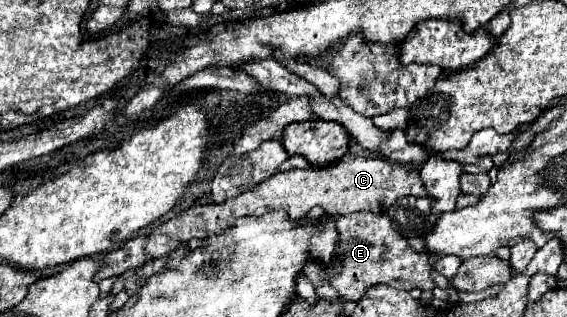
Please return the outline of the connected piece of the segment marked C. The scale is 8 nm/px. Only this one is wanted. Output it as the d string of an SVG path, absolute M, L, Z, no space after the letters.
M353 157L345 159L333 167L323 169L291 169L279 171L269 179L263 179L253 189L241 193L239 197L227 199L221 205L197 205L191 207L171 221L159 225L147 239L147 253L151 257L165 257L175 251L181 243L193 239L207 239L211 235L221 235L227 231L239 217L253 215L261 217L271 211L287 211L289 219L297 221L305 217L311 207L319 205L329 215L349 215L355 211L371 211L371 213L385 213L395 201L403 197L425 197L427 189L419 177L417 169L411 169L401 163L393 163L381 157Z

